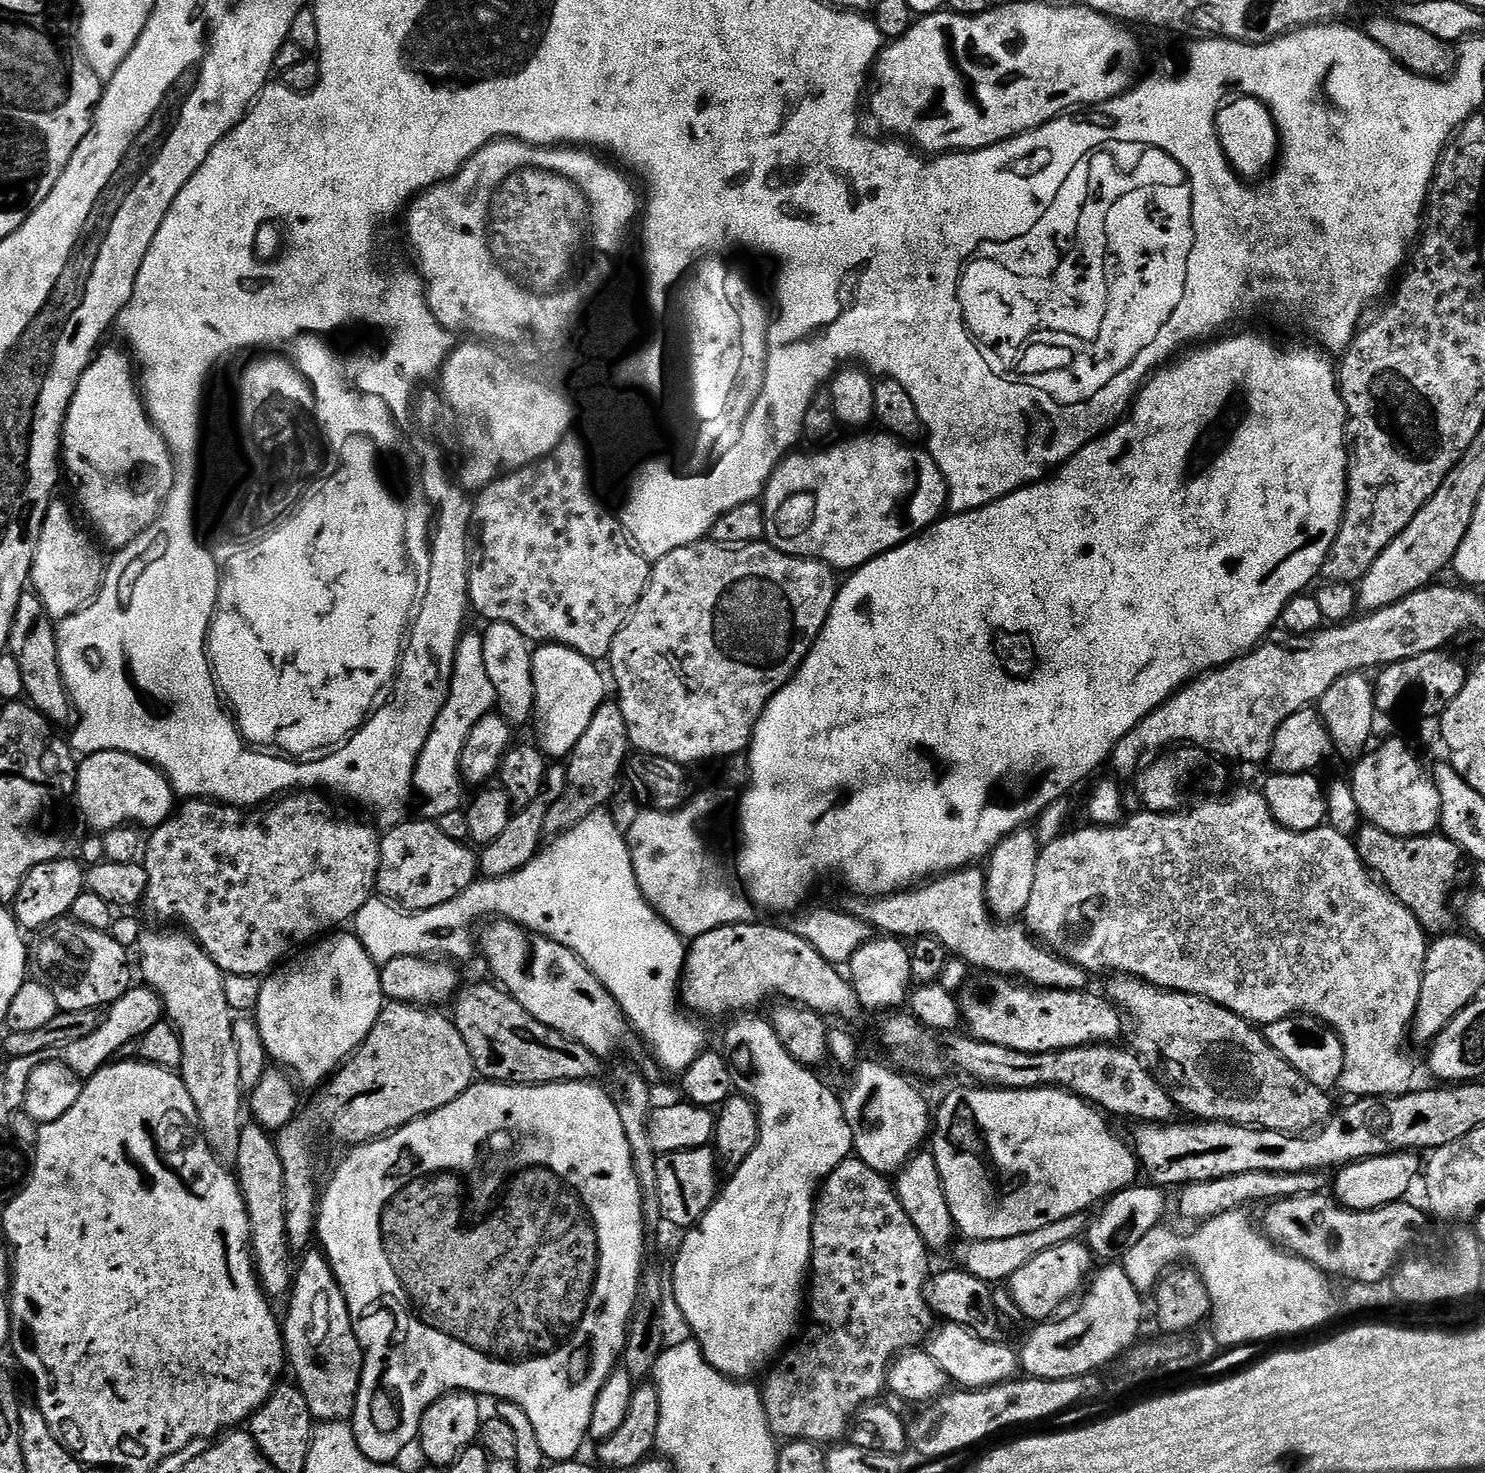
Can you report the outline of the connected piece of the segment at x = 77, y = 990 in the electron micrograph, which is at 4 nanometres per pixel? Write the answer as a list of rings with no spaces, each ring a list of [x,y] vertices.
[[[65,918],[62,920],[56,920],[50,926],[46,926],[39,933],[38,939],[40,941],[37,942],[36,948],[34,944],[34,964],[40,967],[39,975],[42,977],[43,983],[48,985],[48,989],[54,994],[54,998],[58,1002],[58,1006],[60,1007],[60,1011],[69,1012],[70,1010],[90,1010],[91,1008],[95,1008],[97,1010],[107,1009],[115,1000],[120,1000],[122,998],[122,994],[126,994],[129,988],[133,987],[134,980],[132,980],[132,972],[134,976],[134,968],[128,965],[128,956],[130,956],[129,949],[123,948],[122,945],[119,945],[118,942],[114,940],[114,938],[107,932],[99,932],[98,930],[90,930],[90,926],[82,926],[77,920],[73,920],[71,918]]]

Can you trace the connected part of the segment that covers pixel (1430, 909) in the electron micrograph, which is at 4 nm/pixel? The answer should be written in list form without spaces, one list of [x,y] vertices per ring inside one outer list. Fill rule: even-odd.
[[[1365,823],[1361,826],[1354,837],[1354,843],[1361,862],[1368,867],[1369,872],[1387,888],[1389,894],[1398,898],[1414,918],[1424,927],[1425,933],[1433,937],[1443,936],[1451,933],[1455,924],[1458,924],[1458,916],[1454,911],[1454,900],[1452,904],[1452,891],[1460,880],[1460,871],[1464,868],[1465,853],[1453,840],[1449,840],[1443,834],[1429,834],[1427,836],[1395,836],[1386,834],[1378,826]]]

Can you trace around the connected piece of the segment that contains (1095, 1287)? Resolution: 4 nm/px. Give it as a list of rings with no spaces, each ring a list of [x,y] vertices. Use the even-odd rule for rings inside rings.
[[[1119,1263],[1101,1268],[1104,1269],[1091,1277],[1086,1291],[1079,1297],[1080,1305],[1069,1316],[1037,1323],[1024,1345],[1018,1348],[1018,1364],[1025,1377],[1054,1380],[1099,1373],[1111,1360],[1119,1356],[1121,1359],[1136,1347],[1144,1324],[1145,1297]]]

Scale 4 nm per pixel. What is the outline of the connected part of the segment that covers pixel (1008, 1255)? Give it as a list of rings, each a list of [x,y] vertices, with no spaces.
[[[1081,1214],[1070,1218],[1058,1218],[1058,1222],[1050,1222],[1050,1226],[1042,1226],[1038,1230],[1030,1230],[1030,1234],[1014,1234],[1014,1238],[994,1238],[993,1240],[969,1240],[965,1239],[964,1244],[957,1243],[955,1263],[963,1271],[974,1274],[983,1284],[989,1286],[1003,1285],[1026,1262],[1031,1262],[1033,1258],[1038,1258],[1046,1250],[1054,1250],[1066,1242],[1076,1240],[1085,1235],[1088,1227],[1089,1217]]]

